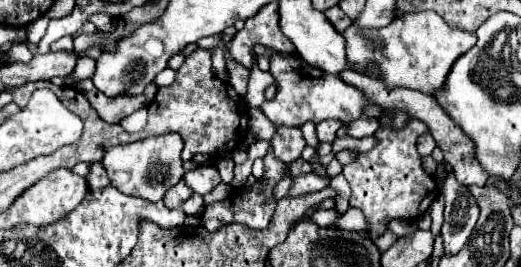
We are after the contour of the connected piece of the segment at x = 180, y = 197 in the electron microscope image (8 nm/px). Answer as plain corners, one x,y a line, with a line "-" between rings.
179,181
177,185
173,185
173,187
165,193
163,201
165,201
165,205
167,205
169,209
177,209
177,207
181,207
181,203
187,201
191,195
193,195
193,191
187,187
187,183
185,183
185,181

